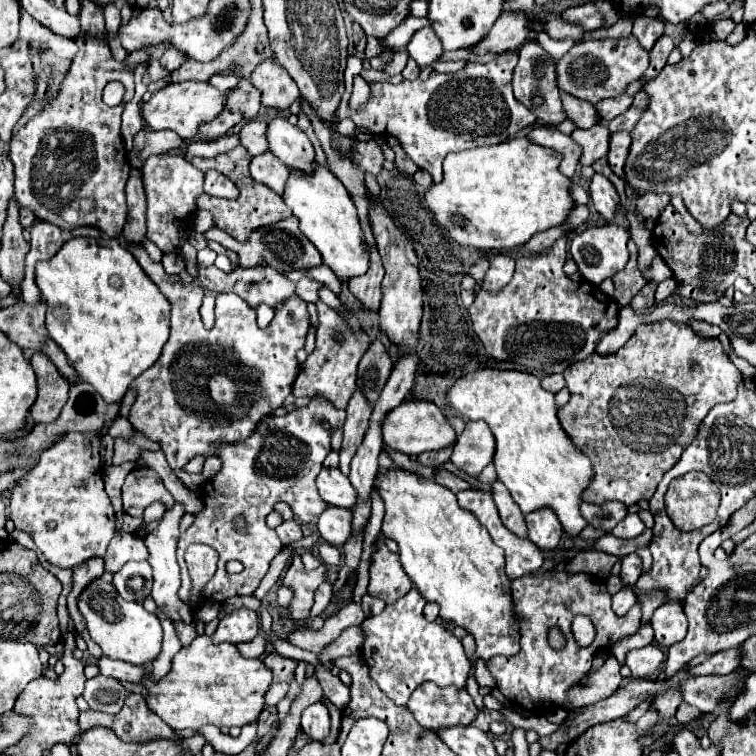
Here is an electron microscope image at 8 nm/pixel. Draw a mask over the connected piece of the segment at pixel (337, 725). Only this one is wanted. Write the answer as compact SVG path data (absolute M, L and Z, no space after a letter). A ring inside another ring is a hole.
M323 696L321 698L321 702L325 703L326 706L329 709L329 713L330 713L330 719L331 719L331 728L330 728L330 733L329 733L329 737L327 737L327 739L324 739L323 741L321 741L321 743L334 743L337 740L337 737L339 735L339 731L341 728L341 711L338 710L338 708L332 704L329 699L325 696Z

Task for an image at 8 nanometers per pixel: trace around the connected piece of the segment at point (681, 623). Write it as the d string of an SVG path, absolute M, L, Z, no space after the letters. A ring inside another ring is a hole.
M665 603L659 609L655 609L651 627L655 631L655 641L663 647L681 641L687 633L687 617L683 613L683 605Z

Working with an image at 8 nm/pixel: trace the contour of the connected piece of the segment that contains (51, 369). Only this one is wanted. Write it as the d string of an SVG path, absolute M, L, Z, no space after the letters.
M35 353L31 357L31 367L37 375L39 395L29 409L29 417L35 423L51 423L59 417L63 405L67 403L71 385L65 377L59 375L59 371L45 353Z

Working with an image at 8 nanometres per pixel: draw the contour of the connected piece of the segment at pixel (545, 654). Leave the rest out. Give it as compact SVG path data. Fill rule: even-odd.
M565 558L554 569L557 575L523 575L511 581L511 595L513 595L513 609L517 615L519 631L521 631L521 651L513 657L493 657L487 661L487 669L497 681L497 689L515 705L523 707L529 713L547 713L553 707L567 707L569 705L569 689L573 689L589 671L593 653L599 649L607 649L615 645L619 639L633 635L639 629L641 621L641 603L631 607L627 615L619 617L611 609L611 595L605 589L605 583L593 581L587 573L567 575L563 569L571 559ZM577 615L585 615L593 621L597 629L595 641L589 647L579 647L571 633L571 621ZM551 625L557 625L563 635L567 637L567 647L555 651L549 647L545 633Z

